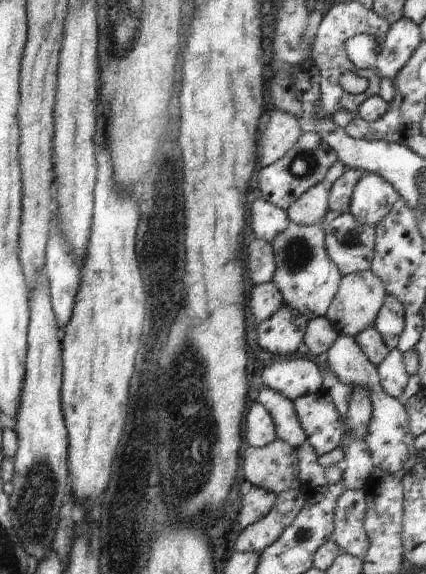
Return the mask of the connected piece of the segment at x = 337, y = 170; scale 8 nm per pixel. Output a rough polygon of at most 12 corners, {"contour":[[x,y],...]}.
{"contour":[[338,159],[324,180],[285,211],[289,222],[323,223],[332,185],[349,169]]}

